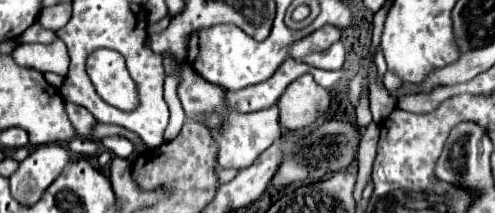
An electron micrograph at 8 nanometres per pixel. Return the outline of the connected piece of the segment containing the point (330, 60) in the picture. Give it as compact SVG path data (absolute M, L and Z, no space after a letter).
M338 41L338 43L334 43L330 49L326 49L322 53L312 53L312 55L302 57L302 61L308 63L310 67L316 67L316 69L338 71L344 65L344 57L346 57L344 45L342 45L342 41Z

